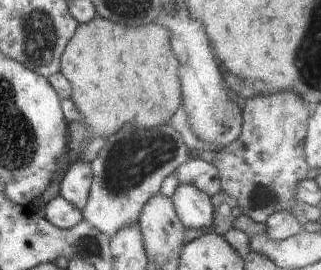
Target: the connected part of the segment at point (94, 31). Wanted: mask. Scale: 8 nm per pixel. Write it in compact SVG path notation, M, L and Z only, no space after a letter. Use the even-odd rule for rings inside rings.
M96 16L88 23L78 24L72 39L67 43L61 55L62 75L70 81L73 99L83 120L68 123L70 143L76 150L89 134L93 137L110 137L126 123L136 125L138 128L155 128L169 123L172 115L180 107L180 78L176 54L170 47L170 33L154 21L142 26L127 26L108 21Z

